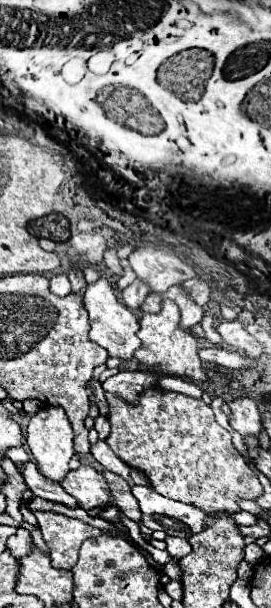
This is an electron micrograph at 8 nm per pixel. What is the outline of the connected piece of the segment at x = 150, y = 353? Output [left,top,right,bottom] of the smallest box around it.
[135,300,207,382]

